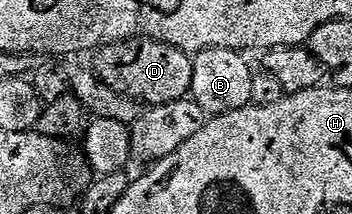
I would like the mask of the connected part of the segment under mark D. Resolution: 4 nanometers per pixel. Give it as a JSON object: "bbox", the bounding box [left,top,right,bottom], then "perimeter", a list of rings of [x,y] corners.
{"bbox":[94,38,192,107],"perimeter":[[[150,38],[109,42],[95,51],[94,58],[94,73],[102,84],[145,107],[183,102],[191,95],[192,58],[164,42],[154,42]]]}

